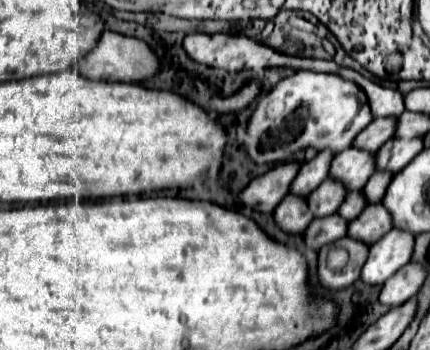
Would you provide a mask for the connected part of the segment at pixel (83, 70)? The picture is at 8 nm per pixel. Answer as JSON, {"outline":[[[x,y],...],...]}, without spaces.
{"outline":[[[103,32],[97,44],[81,58],[81,62],[75,62],[71,66],[77,74],[89,78],[89,80],[105,80],[105,82],[141,82],[149,76],[153,76],[159,68],[155,54],[151,48],[137,38],[129,38],[117,32]]]}

